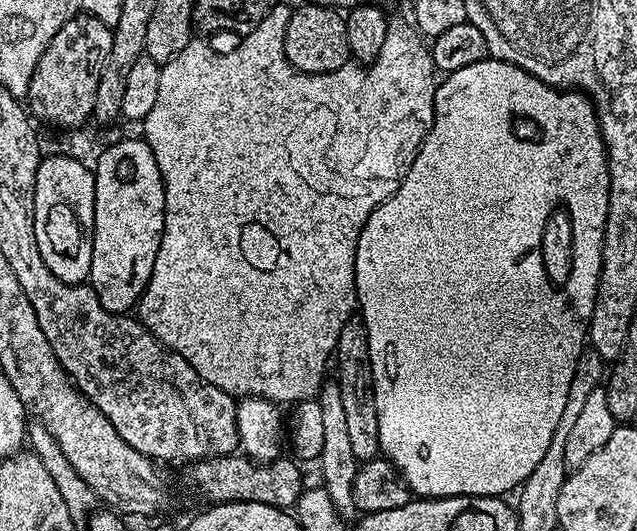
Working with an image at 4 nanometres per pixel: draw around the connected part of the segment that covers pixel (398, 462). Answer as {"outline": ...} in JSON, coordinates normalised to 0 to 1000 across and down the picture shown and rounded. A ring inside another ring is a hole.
{"outline":[[[765,107],[765,109],[763,109],[763,111],[760,111],[760,113],[758,113],[758,115],[746,115],[746,122],[727,122],[727,130],[714,130],[714,132],[713,132],[713,134],[708,134],[708,136],[703,136],[703,139],[700,139],[700,141],[699,141],[699,143],[697,143],[697,147],[694,147],[694,149],[692,149],[692,151],[691,151],[691,154],[688,154],[688,160],[686,160],[686,173],[684,173],[684,175],[683,175],[683,190],[681,190],[681,192],[680,192],[680,234],[678,234],[678,235],[677,235],[677,243],[675,243],[675,245],[673,245],[673,249],[672,249],[672,250],[670,250],[670,258],[669,258],[669,260],[667,260],[667,262],[666,262],[666,266],[664,266],[664,267],[662,267],[662,269],[661,269],[661,277],[659,277],[659,279],[658,279],[658,282],[656,282],[656,284],[655,284],[655,292],[653,292],[653,294],[651,294],[651,296],[650,296],[650,299],[648,299],[648,309],[647,309],[647,311],[645,311],[645,313],[642,313],[642,316],[641,316],[641,318],[639,318],[639,326],[637,326],[637,328],[636,328],[636,330],[634,330],[634,333],[633,333],[633,335],[631,335],[631,337],[630,337],[630,347],[628,347],[628,348],[626,348],[626,356],[620,356],[620,363],[619,363],[619,365],[617,365],[617,367],[615,367],[615,369],[614,369],[614,371],[608,371],[608,379],[601,379],[601,380],[600,380],[600,382],[598,382],[598,384],[597,384],[597,386],[595,386],[595,388],[592,388],[592,390],[590,390],[590,394],[589,394],[589,395],[586,395],[586,399],[584,399],[584,401],[582,401],[582,409],[576,409],[576,416],[575,416],[575,418],[573,418],[573,422],[571,422],[571,424],[570,424],[570,431],[568,431],[568,433],[567,433],[567,437],[565,437],[565,439],[564,439],[564,454],[562,454],[562,456],[560,456],[560,467],[559,467],[559,469],[557,469],[557,514],[559,514],[559,516],[560,516],[560,578],[562,578],[562,580],[564,580],[564,586],[565,586],[565,593],[564,593],[564,599],[565,599],[565,603],[567,603],[567,606],[568,606],[568,608],[571,608],[571,610],[573,610],[573,618],[575,618],[575,620],[576,620],[576,642],[578,642],[578,644],[579,644],[579,663],[581,663],[581,665],[582,665],[582,695],[584,695],[584,697],[586,697],[586,731],[587,731],[587,733],[589,733],[589,763],[590,763],[590,765],[592,765],[592,776],[593,776],[593,778],[595,778],[595,831],[597,831],[597,832],[598,832],[598,849],[600,849],[600,851],[601,851],[601,857],[603,857],[603,863],[606,863],[606,864],[609,864],[609,866],[611,866],[611,870],[614,870],[614,872],[615,872],[615,874],[617,874],[617,876],[619,876],[619,878],[620,878],[620,879],[622,879],[622,883],[623,883],[623,889],[625,889],[625,893],[626,893],[626,895],[628,895],[628,896],[631,896],[631,898],[633,898],[633,904],[634,904],[634,908],[636,908],[636,911],[637,911],[637,915],[639,915],[639,917],[641,917],[641,919],[642,919],[642,923],[644,923],[644,927],[647,927],[647,930],[648,930],[648,932],[650,932],[650,934],[655,934],[655,936],[658,936],[658,934],[659,934],[659,938],[662,938],[662,940],[689,940],[689,938],[714,938],[714,936],[717,936],[717,934],[722,934],[722,932],[724,932],[724,930],[725,930],[725,928],[793,928],[793,927],[790,927],[790,925],[793,925],[793,923],[796,923],[796,921],[797,921],[797,917],[799,917],[799,910],[808,910],[808,913],[818,913],[818,911],[819,911],[819,910],[821,910],[821,908],[823,908],[823,904],[824,904],[824,898],[826,898],[826,895],[830,895],[830,893],[832,893],[832,891],[834,891],[834,887],[835,887],[835,883],[837,883],[837,879],[838,879],[838,878],[840,878],[840,876],[845,876],[845,872],[846,872],[846,864],[848,864],[848,861],[849,861],[849,855],[851,855],[851,851],[852,851],[852,849],[856,849],[856,847],[857,847],[857,846],[859,846],[859,842],[860,842],[860,834],[862,834],[862,821],[863,821],[863,819],[867,819],[867,817],[868,817],[868,815],[871,815],[871,804],[873,804],[873,797],[874,797],[874,787],[878,787],[878,785],[879,785],[879,783],[882,783],[882,776],[884,776],[884,763],[885,763],[885,751],[887,751],[887,744],[889,744],[889,729],[892,729],[892,727],[893,727],[893,725],[896,725],[896,714],[898,714],[898,702],[900,702],[900,693],[901,693],[901,684],[904,684],[904,682],[906,682],[906,680],[909,680],[909,672],[911,672],[911,669],[912,669],[912,663],[914,663],[914,659],[915,659],[915,627],[918,627],[918,625],[923,625],[923,620],[925,620],[925,597],[926,597],[926,591],[928,591],[928,582],[929,582],[929,580],[931,580],[931,576],[932,576],[932,574],[934,574],[934,559],[936,559],[936,557],[937,557],[937,539],[939,539],[939,537],[940,537],[940,522],[942,522],[942,520],[943,520],[943,493],[945,493],[945,492],[947,492],[947,446],[948,446],[948,444],[950,444],[950,426],[951,426],[951,424],[953,424],[953,386],[954,386],[954,384],[956,384],[956,296],[954,296],[954,292],[951,292],[951,288],[950,288],[950,267],[948,267],[948,266],[947,266],[947,258],[945,258],[945,256],[943,256],[943,245],[942,245],[942,243],[940,243],[940,235],[939,235],[939,234],[937,234],[937,215],[936,215],[936,213],[934,213],[934,205],[932,205],[932,203],[931,203],[931,192],[928,192],[928,190],[926,190],[926,188],[925,188],[925,183],[923,183],[923,179],[920,179],[920,177],[917,177],[917,175],[914,175],[914,173],[909,173],[909,171],[903,171],[903,169],[898,169],[898,168],[882,168],[882,166],[878,166],[878,164],[867,164],[867,162],[865,162],[865,160],[859,160],[859,158],[857,158],[857,156],[854,156],[854,154],[852,154],[852,153],[846,153],[846,145],[840,145],[840,143],[838,143],[838,141],[835,141],[835,139],[834,139],[834,137],[827,137],[827,136],[826,136],[826,134],[823,134],[823,132],[821,132],[821,130],[815,130],[815,122],[802,122],[802,121],[801,121],[801,119],[797,119],[797,117],[796,117],[796,115],[790,115],[790,113],[788,113],[788,111],[776,111],[776,109],[772,109],[772,107]],[[813,220],[816,220],[816,222],[819,222],[819,224],[830,224],[830,226],[834,226],[834,228],[835,228],[835,230],[837,230],[837,232],[838,232],[838,235],[841,235],[841,239],[843,239],[843,245],[845,245],[845,249],[846,249],[846,258],[845,258],[845,260],[841,260],[841,262],[816,262],[816,258],[813,258],[813,256],[812,256],[812,252],[810,252],[810,249],[808,249],[808,247],[807,247],[807,234],[808,234],[808,226],[810,226],[810,224],[812,224],[812,222],[813,222]],[[879,390],[882,390],[882,392],[885,392],[885,395],[889,395],[889,397],[892,397],[892,399],[893,399],[893,407],[895,407],[895,409],[896,409],[896,424],[898,424],[898,426],[900,426],[900,505],[898,505],[898,507],[896,507],[896,514],[895,514],[895,516],[893,516],[893,525],[892,525],[892,529],[889,529],[889,531],[887,531],[887,535],[885,535],[885,537],[884,537],[884,539],[882,539],[882,540],[881,540],[881,542],[879,542],[879,544],[876,544],[876,542],[874,542],[874,540],[873,540],[873,539],[871,539],[871,537],[870,537],[870,535],[868,535],[868,533],[867,533],[867,529],[865,529],[865,527],[862,527],[862,524],[860,524],[860,522],[859,522],[859,514],[857,514],[857,512],[856,512],[856,508],[854,508],[854,507],[852,507],[852,484],[851,484],[851,482],[849,482],[849,448],[851,448],[851,446],[852,446],[852,424],[854,424],[854,422],[856,422],[856,420],[857,420],[857,416],[859,416],[859,414],[862,414],[862,407],[863,407],[863,405],[867,405],[867,403],[868,403],[868,399],[870,399],[870,397],[873,397],[873,395],[876,395],[876,392],[879,392]]]}

